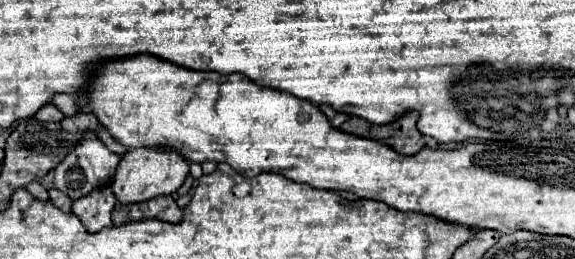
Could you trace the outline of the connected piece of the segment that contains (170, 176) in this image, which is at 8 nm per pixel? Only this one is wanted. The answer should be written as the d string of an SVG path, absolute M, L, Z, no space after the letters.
M134 148L126 152L118 164L112 190L120 204L144 202L154 196L174 194L188 176L188 162L176 148Z

